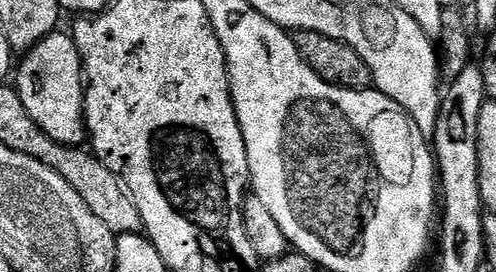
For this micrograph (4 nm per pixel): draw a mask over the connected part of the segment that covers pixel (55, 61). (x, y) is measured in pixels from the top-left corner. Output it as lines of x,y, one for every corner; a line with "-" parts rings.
55,30
48,38
31,48
21,57
22,65
17,65
18,84
16,91
24,110
40,126
48,138
61,144
78,146
87,139
86,130
86,84
82,70
82,55
73,35

